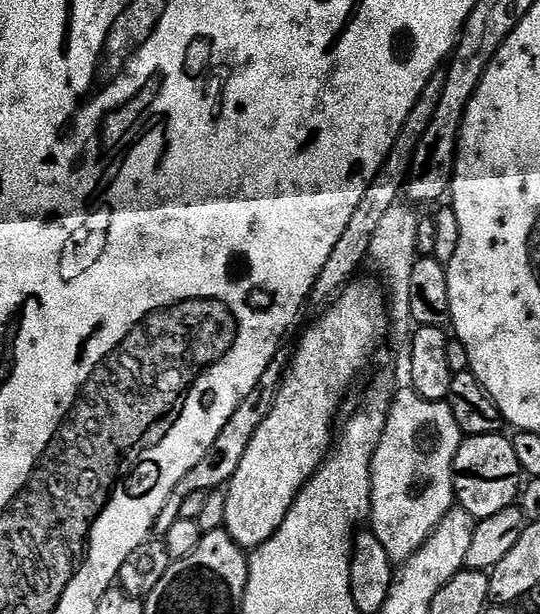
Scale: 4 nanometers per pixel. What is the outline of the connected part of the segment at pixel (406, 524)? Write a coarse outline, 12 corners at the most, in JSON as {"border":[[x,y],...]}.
{"border":[[393,395],[370,531],[399,566],[454,506],[454,410]]}

